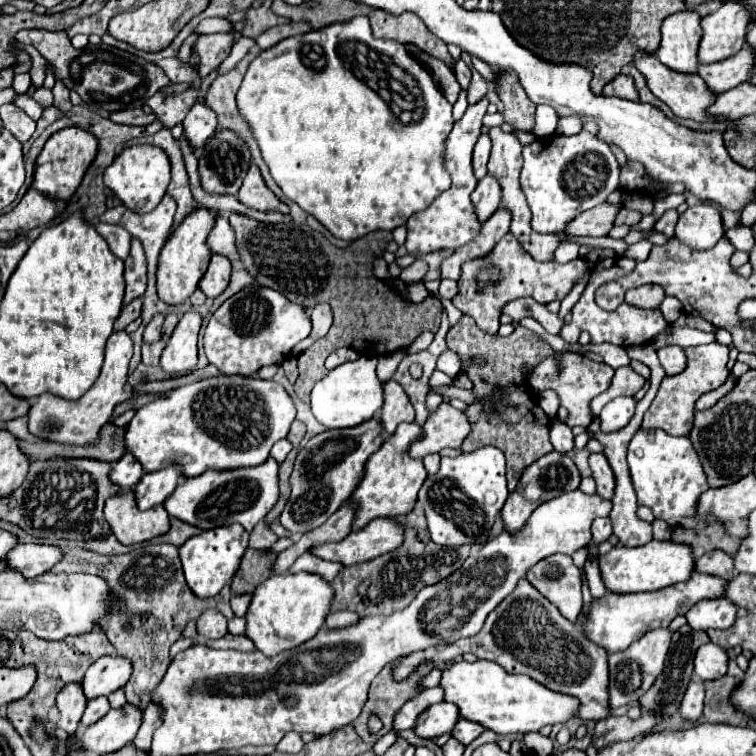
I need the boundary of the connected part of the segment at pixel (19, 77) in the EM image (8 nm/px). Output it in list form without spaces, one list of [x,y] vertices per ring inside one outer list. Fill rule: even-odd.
[[[29,73],[16,74],[12,87],[18,94],[24,94],[31,86],[31,78]]]

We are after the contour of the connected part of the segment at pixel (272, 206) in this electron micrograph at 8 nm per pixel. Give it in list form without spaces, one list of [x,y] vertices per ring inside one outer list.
[[[256,164],[250,166],[246,178],[244,178],[244,184],[240,188],[240,194],[238,194],[238,200],[254,210],[262,210],[262,212],[268,212],[268,210],[276,210],[276,212],[282,212],[282,214],[288,214],[288,206],[284,202],[280,202],[274,192],[264,184],[264,178],[258,170]]]

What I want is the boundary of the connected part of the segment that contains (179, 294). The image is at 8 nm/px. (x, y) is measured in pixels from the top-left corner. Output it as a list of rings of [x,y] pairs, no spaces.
[[[204,206],[196,208],[192,214],[188,214],[184,218],[184,222],[172,232],[172,236],[168,238],[168,242],[160,250],[156,278],[158,278],[158,294],[164,302],[180,304],[180,302],[188,300],[188,296],[198,288],[198,282],[204,276],[208,262],[212,258],[212,252],[206,244],[206,238],[214,226],[214,220],[216,220],[214,210],[204,208]]]

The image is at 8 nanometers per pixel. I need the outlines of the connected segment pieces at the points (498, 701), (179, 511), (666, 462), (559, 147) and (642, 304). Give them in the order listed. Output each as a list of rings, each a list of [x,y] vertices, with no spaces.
[[[466,660],[452,662],[452,666],[442,670],[440,686],[444,688],[444,702],[456,704],[460,718],[478,722],[496,734],[538,732],[546,724],[560,724],[570,720],[576,706],[580,704],[572,696],[556,694],[528,676],[508,674],[502,666],[496,666],[496,662],[484,660],[474,664]]]
[[[270,458],[268,462],[264,462],[264,466],[256,466],[248,470],[228,470],[228,472],[208,470],[208,474],[202,474],[200,478],[188,478],[182,484],[178,484],[176,490],[166,498],[164,508],[170,514],[170,518],[178,518],[186,524],[198,526],[200,530],[212,530],[218,526],[230,526],[238,522],[244,526],[246,532],[252,532],[252,528],[272,510],[276,500],[278,500],[278,464],[272,462]]]
[[[638,430],[628,446],[628,466],[638,504],[652,508],[654,516],[668,526],[698,528],[696,506],[700,494],[708,490],[708,482],[700,458],[688,438],[670,436],[662,430]]]
[[[586,122],[576,136],[544,136],[524,146],[520,184],[532,210],[532,230],[540,234],[558,234],[572,218],[602,204],[606,196],[618,188],[620,166],[610,146],[596,134],[598,126]]]
[[[646,284],[646,286],[638,286],[638,288],[630,288],[626,292],[624,302],[642,310],[654,310],[660,306],[660,302],[664,300],[664,290],[662,286],[654,286],[654,284]]]

